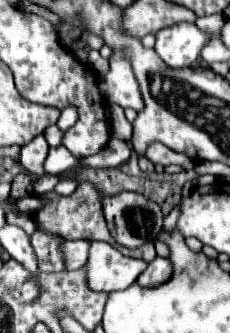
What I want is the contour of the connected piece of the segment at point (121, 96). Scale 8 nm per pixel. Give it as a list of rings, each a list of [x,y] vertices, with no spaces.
[[[112,53],[110,71],[100,77],[100,91],[108,101],[120,107],[132,107],[140,111],[144,105],[132,67],[128,65],[128,59],[122,53]]]

